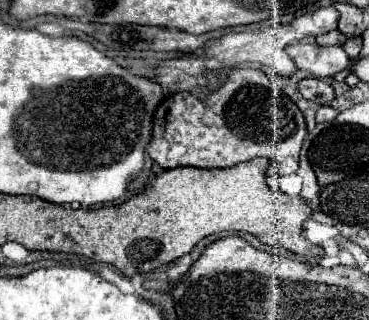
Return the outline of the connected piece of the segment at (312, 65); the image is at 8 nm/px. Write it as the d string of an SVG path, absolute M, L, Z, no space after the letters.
M291 44L287 54L297 64L299 70L309 72L315 78L329 78L347 66L351 66L349 56L341 46L319 46L319 44Z

